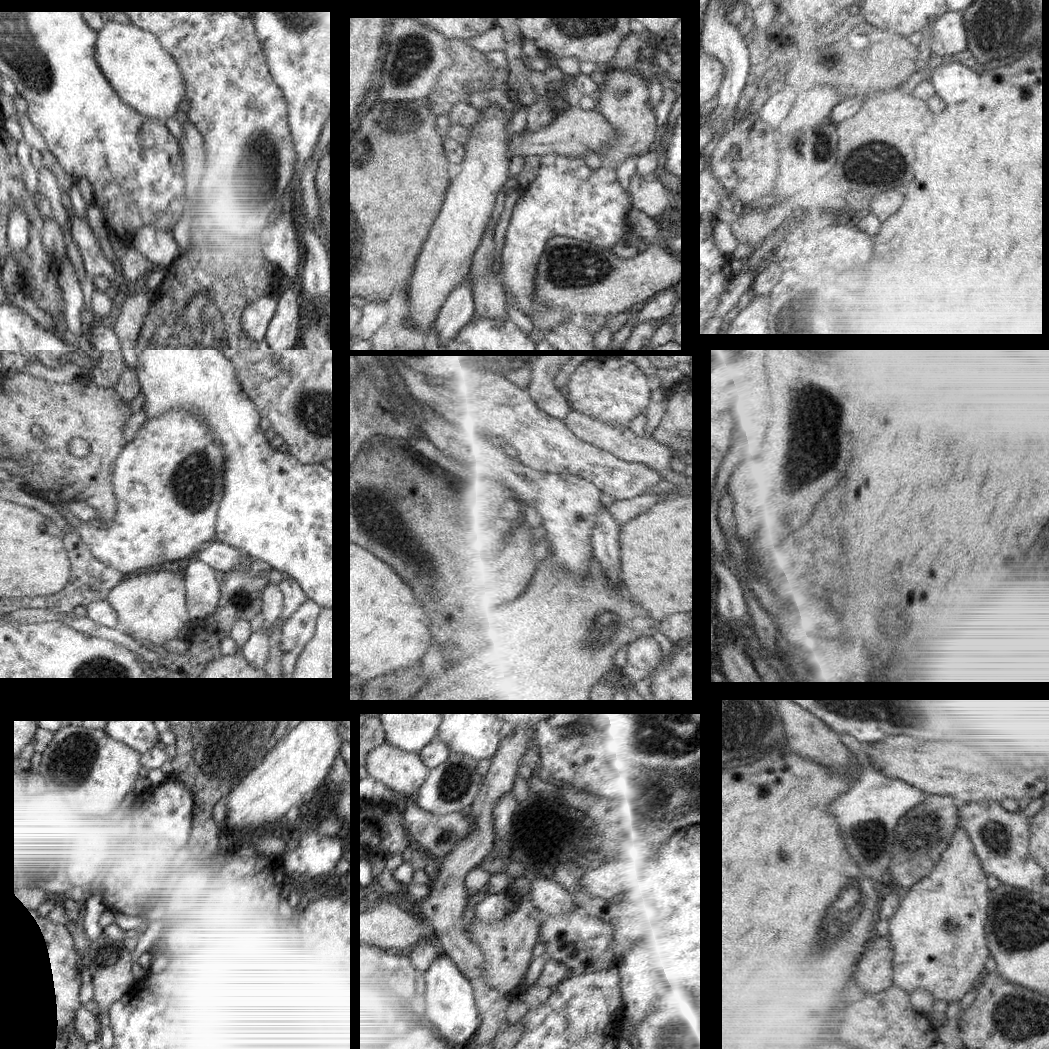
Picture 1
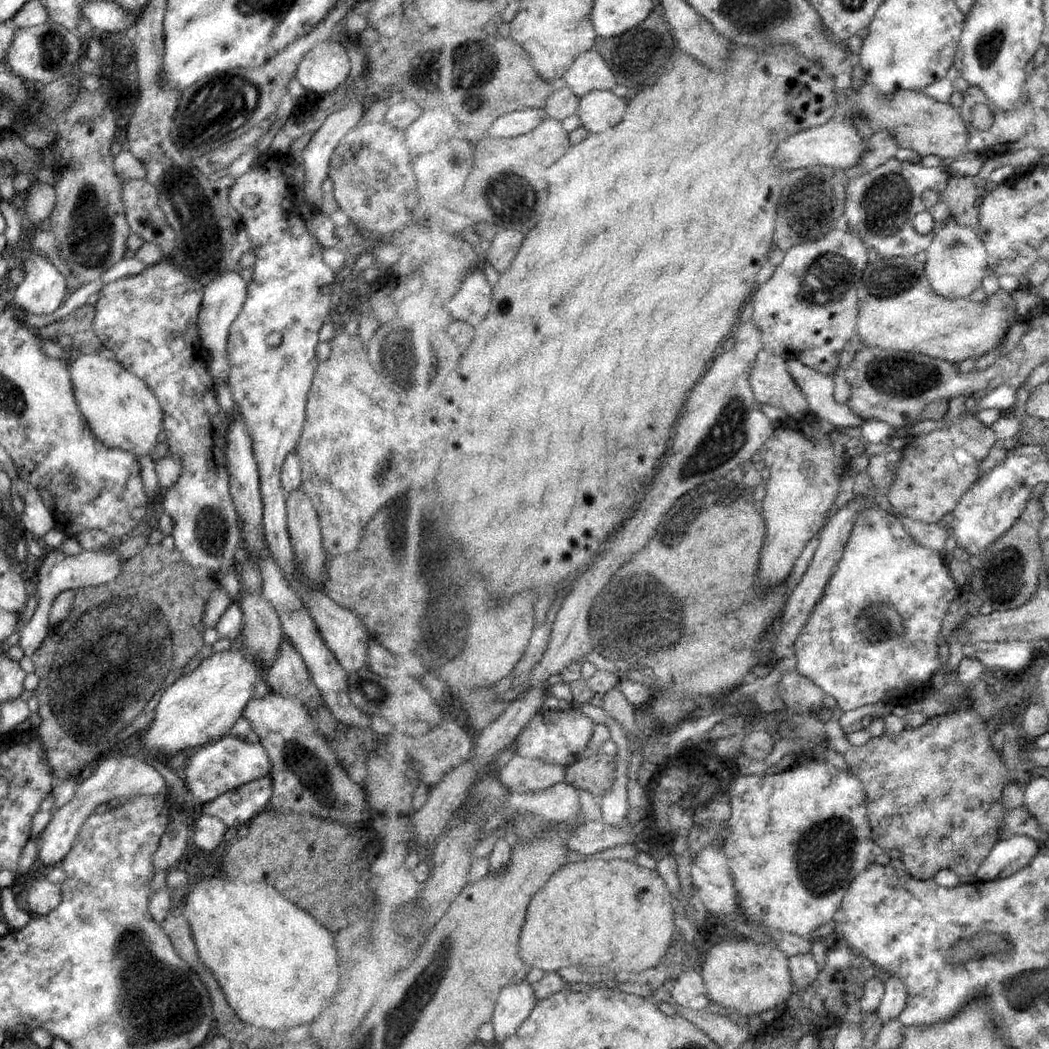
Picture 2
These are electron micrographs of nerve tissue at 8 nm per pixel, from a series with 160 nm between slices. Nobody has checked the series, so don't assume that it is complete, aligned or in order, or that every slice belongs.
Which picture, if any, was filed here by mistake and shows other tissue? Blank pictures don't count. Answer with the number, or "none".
none

